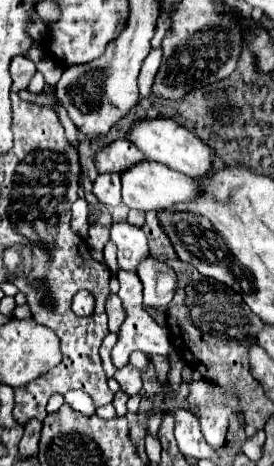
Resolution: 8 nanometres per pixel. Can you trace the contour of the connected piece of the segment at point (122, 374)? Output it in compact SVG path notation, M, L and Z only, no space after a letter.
M126 364L126 366L122 366L122 368L118 368L116 370L116 374L114 374L114 378L118 380L118 384L120 384L120 388L126 392L126 394L136 394L136 392L140 392L140 388L142 388L142 380L140 380L140 370L138 368L134 368L132 364Z

